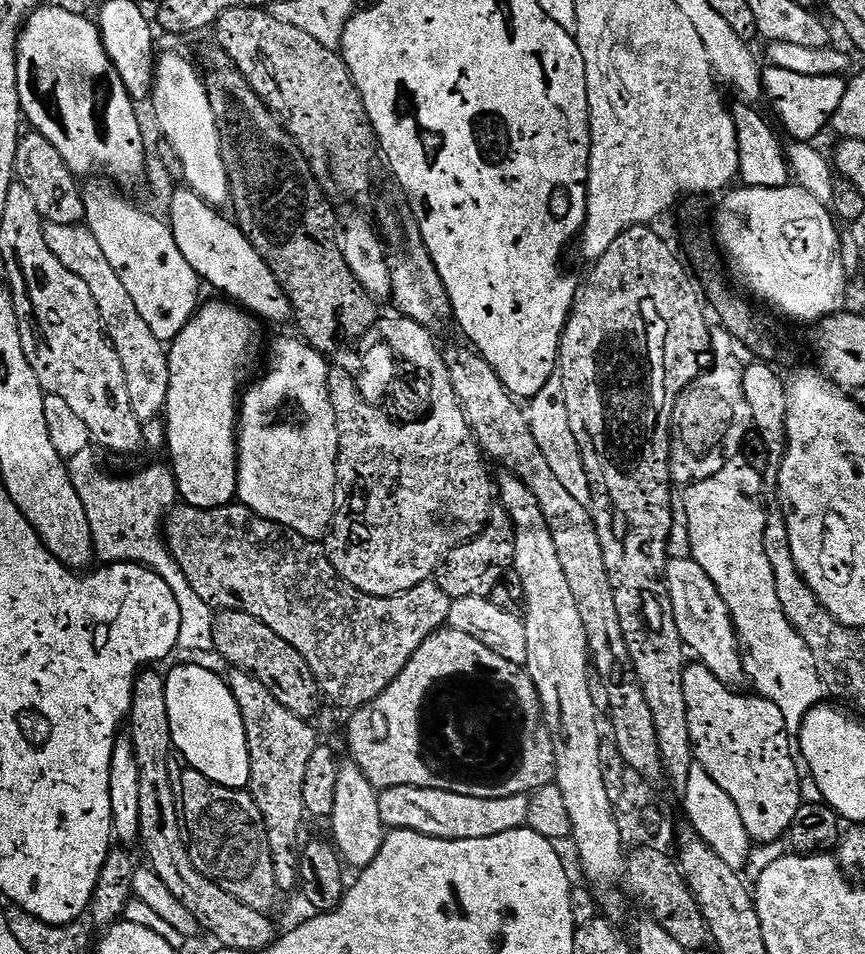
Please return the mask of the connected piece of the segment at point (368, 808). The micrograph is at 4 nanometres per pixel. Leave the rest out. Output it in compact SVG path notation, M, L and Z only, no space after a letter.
M344 762L339 765L330 823L332 823L330 840L339 852L341 861L349 869L369 868L374 858L378 858L378 850L382 850L386 829L382 822L382 814L378 814L377 788L364 777L360 765L355 762L348 762L348 764Z

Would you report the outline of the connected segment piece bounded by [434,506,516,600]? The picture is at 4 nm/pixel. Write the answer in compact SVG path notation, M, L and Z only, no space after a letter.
M496 506L492 509L490 523L473 540L467 540L465 544L458 545L445 555L444 561L436 570L434 583L452 600L475 596L491 597L496 583L510 572L515 559L516 526L503 507Z

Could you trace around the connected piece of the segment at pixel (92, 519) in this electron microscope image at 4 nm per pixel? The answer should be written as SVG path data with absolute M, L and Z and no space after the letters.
M91 447L82 450L82 454L74 454L68 461L68 473L72 484L76 488L78 498L82 498L82 506L88 515L88 521L92 527L92 538L94 541L94 552L101 561L113 564L140 564L144 568L154 570L174 590L174 598L178 598L178 606L182 610L182 626L180 627L180 638L178 646L190 652L209 652L214 650L213 646L213 622L215 611L190 586L186 574L178 566L178 562L172 557L172 552L164 539L162 525L169 511L178 504L178 493L176 491L176 475L171 467L148 468L137 476L111 476L106 469L100 465L100 460L94 454Z

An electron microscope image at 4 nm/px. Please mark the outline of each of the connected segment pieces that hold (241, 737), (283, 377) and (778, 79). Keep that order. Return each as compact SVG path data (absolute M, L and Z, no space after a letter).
M180 664L172 673L167 673L166 710L170 714L170 730L172 731L172 747L186 758L186 762L194 770L198 770L210 782L218 782L227 788L247 789L250 784L250 758L246 730L242 722L242 714L238 710L238 702L227 679L200 664Z
M303 339L280 340L273 346L272 352L276 355L276 365L272 372L268 372L252 389L243 393L238 404L238 459L236 462L236 495L239 503L245 504L254 514L258 514L267 520L278 522L290 530L309 538L320 538L332 527L332 517L336 515L338 499L338 485L336 483L336 459L338 458L338 426L336 425L336 415L334 406L330 402L330 390L328 389L328 369L329 361L326 362L325 353L313 348L311 344Z
M771 66L763 69L763 95L776 103L779 127L789 132L793 141L812 142L823 128L832 123L838 106L848 89L848 80L843 75L815 76L814 74L794 74L794 70L782 70Z

